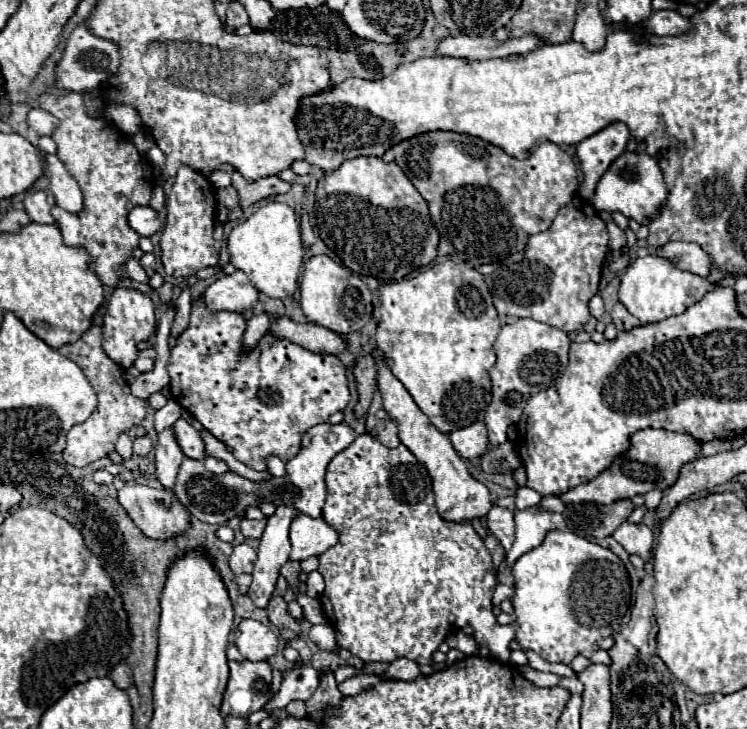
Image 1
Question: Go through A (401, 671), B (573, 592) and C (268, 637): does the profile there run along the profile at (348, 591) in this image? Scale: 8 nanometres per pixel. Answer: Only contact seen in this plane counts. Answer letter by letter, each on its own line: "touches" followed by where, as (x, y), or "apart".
A: touches (406, 658)
B: touches (515, 631)
C: apart

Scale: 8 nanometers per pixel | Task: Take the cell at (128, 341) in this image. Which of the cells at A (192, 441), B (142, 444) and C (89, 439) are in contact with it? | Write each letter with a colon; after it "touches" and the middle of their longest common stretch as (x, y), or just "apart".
A: apart
B: apart
C: touches (106, 353)

